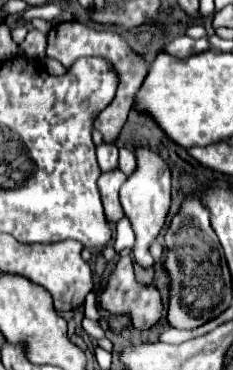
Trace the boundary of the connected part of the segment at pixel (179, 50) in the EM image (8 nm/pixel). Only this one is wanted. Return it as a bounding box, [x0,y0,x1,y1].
[162,35,210,59]

